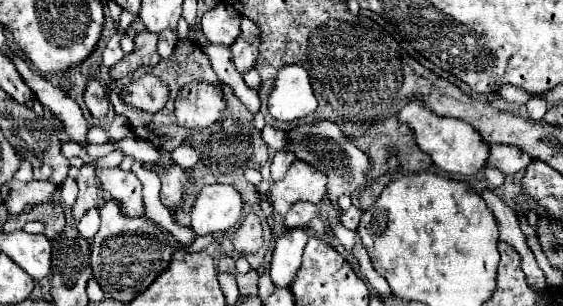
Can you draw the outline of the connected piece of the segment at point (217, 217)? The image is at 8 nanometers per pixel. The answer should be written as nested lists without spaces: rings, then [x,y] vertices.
[[[211,185],[205,187],[193,205],[191,229],[197,235],[213,231],[227,231],[239,225],[243,215],[243,199],[233,185]]]

